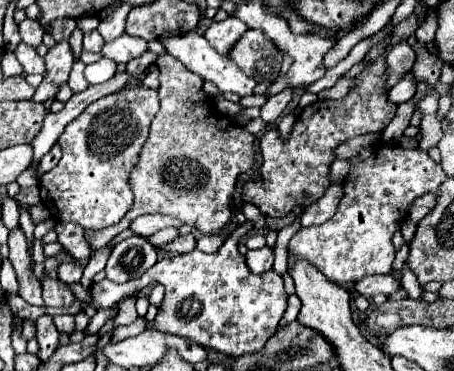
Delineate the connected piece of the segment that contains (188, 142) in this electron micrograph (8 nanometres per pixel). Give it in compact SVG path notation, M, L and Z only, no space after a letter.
M162 54L156 60L160 68L160 110L152 120L150 136L146 138L136 168L130 172L130 188L134 194L134 204L124 216L120 224L114 224L110 228L102 230L84 230L86 242L90 244L90 250L100 250L108 240L112 240L116 234L128 228L130 220L142 214L168 214L178 218L182 224L188 224L196 228L200 234L218 234L224 230L232 218L232 202L236 194L236 182L238 176L254 168L254 148L256 138L248 130L244 130L240 124L236 126L236 120L232 116L224 116L216 110L210 96L204 92L204 80L202 76L190 72L180 64L172 54Z

